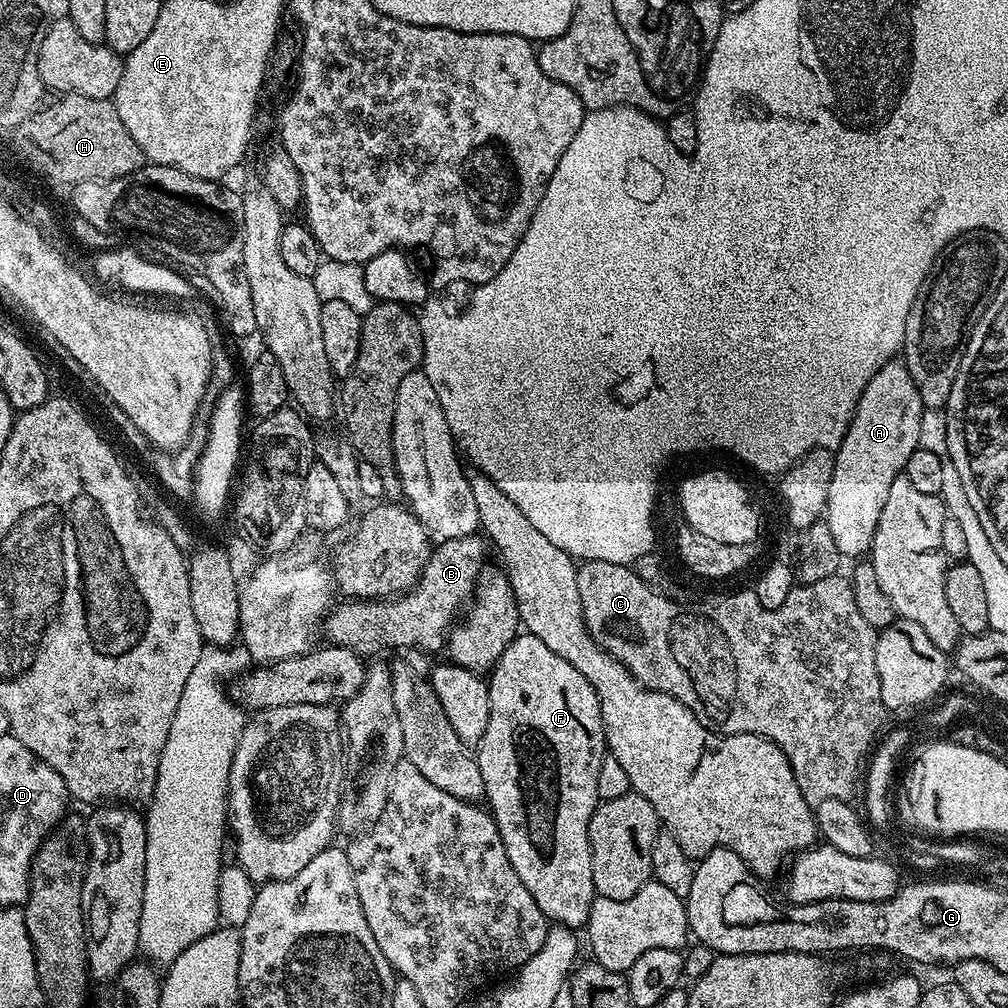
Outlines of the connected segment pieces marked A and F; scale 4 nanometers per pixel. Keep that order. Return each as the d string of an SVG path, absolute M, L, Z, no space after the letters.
M889 362L882 365L870 378L866 390L856 404L848 433L835 449L836 465L830 482L830 498L826 509L826 523L841 557L863 557L871 553L874 530L878 530L878 517L894 478L902 475L910 454L921 443L920 427L924 424L926 409L914 386L914 378L904 363Z
M517 634L510 642L510 646L506 646L506 650L492 665L487 681L488 693L490 694L490 722L486 726L486 734L482 734L479 745L474 752L478 762L478 770L482 770L484 796L489 804L487 807L498 826L502 842L506 846L510 866L514 866L518 878L522 878L522 886L526 886L526 890L530 890L534 902L538 902L538 910L542 910L542 914L557 925L573 930L583 929L588 923L590 906L597 897L588 827L597 804L601 803L598 794L598 774L602 770L602 762L606 755L606 737L598 694L594 690L594 686L590 686L587 678L578 674L578 670L574 670L574 666L570 666L570 662L566 662L566 658L554 654L554 650L550 650L550 646L546 646L546 642L542 642L542 638L534 638L527 634Z

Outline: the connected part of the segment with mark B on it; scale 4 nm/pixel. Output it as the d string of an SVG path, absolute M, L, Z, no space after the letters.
M480 534L440 540L433 547L432 557L426 562L418 582L409 592L395 598L352 598L344 602L348 604L337 603L322 625L323 635L328 635L327 643L354 650L364 658L386 647L397 650L420 648L429 654L436 654L439 648L441 651L445 647L454 621L475 593L480 571L486 567L487 560L484 559L488 556L488 548L490 552L489 541Z

